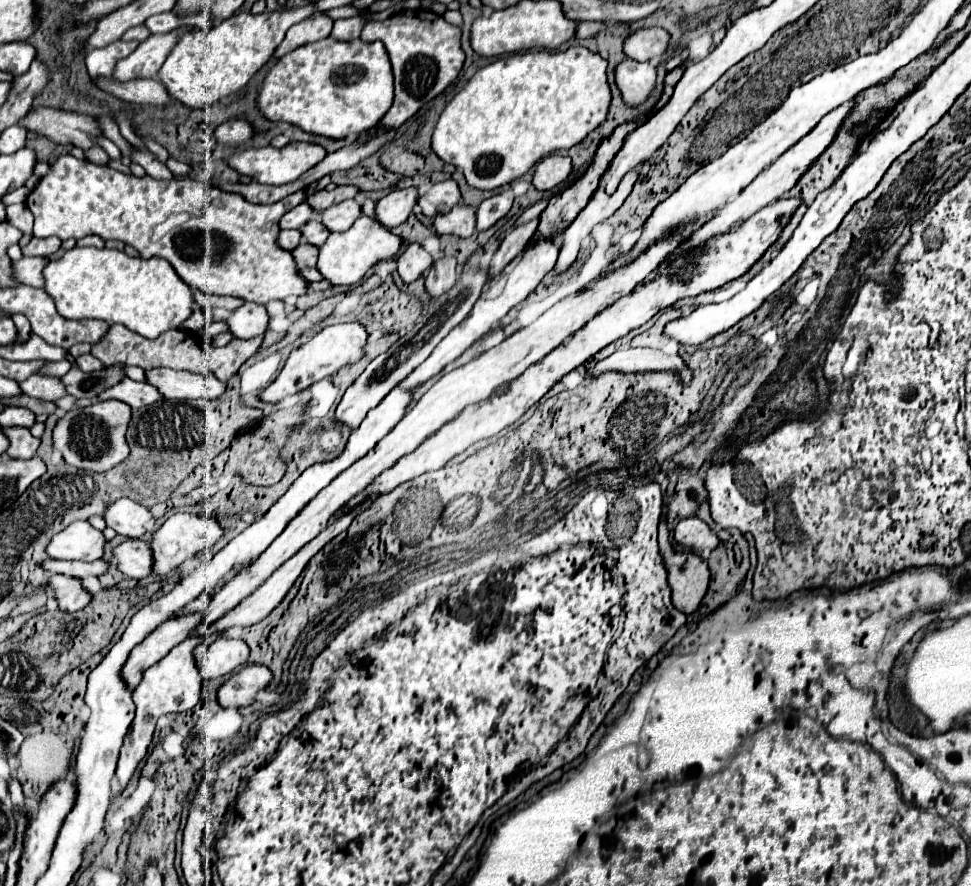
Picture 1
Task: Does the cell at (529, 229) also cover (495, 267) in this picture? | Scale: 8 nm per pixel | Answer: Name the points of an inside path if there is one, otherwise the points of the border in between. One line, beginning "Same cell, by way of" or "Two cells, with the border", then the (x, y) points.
Same cell, by way of (520, 241)

